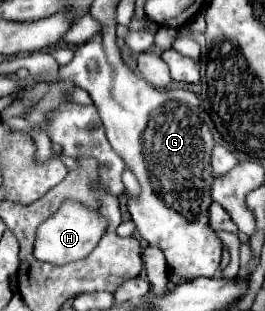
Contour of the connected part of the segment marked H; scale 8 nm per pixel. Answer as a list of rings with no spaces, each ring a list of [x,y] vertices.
[[[64,201],[62,209],[40,225],[37,229],[34,247],[34,256],[40,261],[64,265],[68,261],[84,259],[98,244],[104,233],[104,217],[84,209],[80,203]]]

